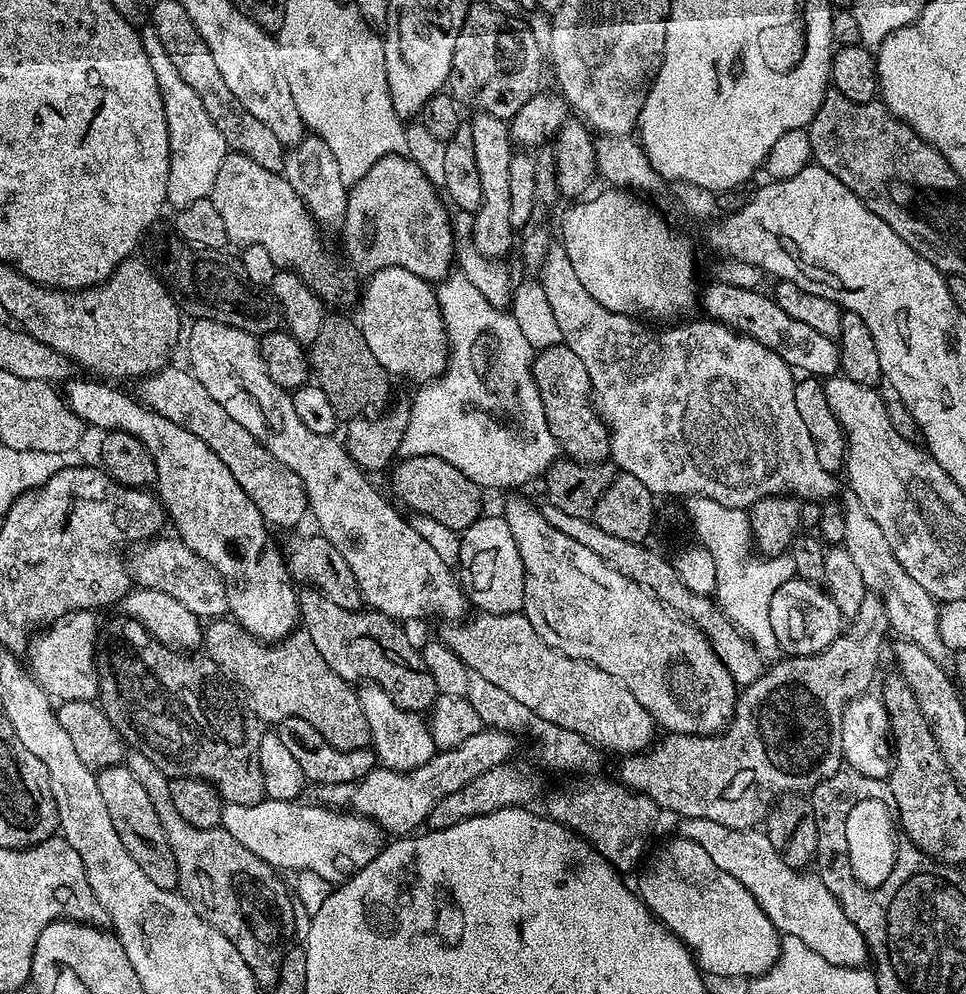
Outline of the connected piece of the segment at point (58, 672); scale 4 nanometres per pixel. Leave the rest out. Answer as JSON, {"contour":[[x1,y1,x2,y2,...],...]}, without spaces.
{"contour":[[88,610,68,612,31,637,26,649,27,667,32,679,53,701,95,701,100,695,100,676,96,673,94,655,96,620,92,616,95,615]]}

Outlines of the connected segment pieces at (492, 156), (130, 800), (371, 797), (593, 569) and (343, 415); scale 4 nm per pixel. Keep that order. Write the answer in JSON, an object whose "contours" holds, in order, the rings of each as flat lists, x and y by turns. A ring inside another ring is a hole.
{"contours":[[[476,110,470,121,472,137,474,138,474,162,478,166,478,180,482,182,482,202,480,209,471,217,472,240,476,243,475,251,483,257,504,258,512,248,512,219,510,218,510,162,514,155,514,141,510,131,509,121,494,118,494,114]],[[124,764,99,769,96,781,106,811,110,814,110,822,114,822,114,830,118,830,118,838,122,838,122,846,126,846,130,858,138,862,142,874,146,874,146,878,150,878,154,886,175,889,178,885,178,866,174,862,170,842,166,842,166,830,162,830,162,822,158,822,154,802,150,802,150,794,146,794,146,789,139,784,138,778,134,778,134,774,130,774]],[[485,727,478,734,466,738,466,742,453,748,437,751,432,760,408,772,396,772,394,769,377,766,368,777,360,781,358,787,353,791,351,807,361,816,372,817,389,837,403,838,415,833,419,829,416,827,427,821,430,810,434,810,434,806,438,802,442,802,442,798,446,798,446,794,454,794,454,790,462,790,462,786,466,786,466,782,474,782,474,778,478,778,478,774,486,774,486,770,494,770,494,766,509,763,513,759,512,751,516,748,516,744,512,740,515,739,511,732]],[[510,497,504,504,502,515,510,526,510,534,514,534,514,542,518,542,518,554,522,558,522,566,524,567,524,607,522,611,524,617,530,622,530,626,534,626,534,630,542,638,542,642,546,642,551,648,566,654,570,658,590,662,594,666,606,670,606,674,621,680,632,691,634,698,638,698,640,705,650,713,657,725,661,729,668,728,664,730,669,733,681,732,682,734,694,734,695,736,715,736,716,733,723,732,728,727,728,723,732,721,732,715,736,713,738,685,736,679,726,670,726,666,722,666,722,662,716,656,716,651,712,649,712,643,704,637,701,628,697,628,689,620,685,620,683,616,675,615,671,608,661,604,648,589,626,579,621,572,612,568,611,565,600,558,594,550,582,546,582,542,576,542,574,538,570,538,570,534,558,531,545,518,543,511,539,507,536,509,526,497]],[[329,315,325,319,322,330,318,330,318,338,314,338,314,342,310,345,310,372,315,383,319,384,322,390,326,390,326,398,330,398,336,415,344,422,367,417,383,409,393,399,389,372,378,364,363,338,359,323,352,318,347,320,344,316]]]}

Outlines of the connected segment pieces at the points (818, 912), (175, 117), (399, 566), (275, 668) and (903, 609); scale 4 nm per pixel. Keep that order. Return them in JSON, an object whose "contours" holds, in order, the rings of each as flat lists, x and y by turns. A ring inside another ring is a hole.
{"contours":[[[706,818,684,820,681,825,678,830,679,835,700,843,702,849,710,854,719,869,736,878,757,900,779,933,802,938,802,942,806,942,806,946,810,946,810,950,814,950,814,954,822,954,822,958,826,958,826,962,837,964,843,968,858,968,869,963,870,957,866,942,862,938,858,926,854,926,854,922,850,922,850,918,846,916,846,910,842,910,838,898,834,898,834,894,830,894,830,890,826,890,826,886,816,874,803,876,805,874,803,871,794,869,784,862,780,857,780,852,771,846,770,838,765,836,763,831,734,830,726,826,718,826,718,822,710,822]],[[151,26,141,27,139,33,146,58,150,58,150,66,158,78,158,90,162,94,166,110,166,126,170,138,168,204,179,210,211,197,214,178,218,178,218,169,222,167,230,149,218,126,214,126,206,106,202,106,202,98,198,98,198,94,194,94,194,89,186,83,186,78,178,74,170,54,166,54,166,46,162,46,162,41,158,39,158,34]],[[196,320,193,325,186,332,187,367,198,378,198,382,206,386,206,394,210,394,210,398,214,398,214,402,218,402,218,406,222,406,222,410,226,410,226,414,238,422,238,426,246,426,256,441,270,454,274,454,274,458,278,458,278,462,282,462,282,466,286,466,289,473,300,481,306,490,307,511,312,512,320,527,317,528,319,535,326,537,330,546,334,546,334,550,346,558,350,570,354,570,361,601,376,611,373,613,397,622,424,620,427,616,437,616,440,622,463,621,469,615,470,601,462,584,456,581,452,573,455,571,449,564,442,562,442,558,438,558,430,542,426,542,426,538,414,530,412,523,400,517,401,509,395,503,388,504,389,497,384,497,368,481,371,480,369,473,357,466,354,458,350,458,348,449,336,436,314,434,314,430,308,429,298,419,289,389,278,386,278,382,274,382,266,370,261,341,246,330,226,326,217,320]],[[216,618,204,628,203,651,246,697,261,722,275,726,286,718,306,718,330,746,338,750,358,750,371,745,370,725,362,714,357,689,344,680,318,654,310,634,293,630,282,640,259,640,231,618]],[[851,494,845,496,845,500,842,500,842,507,846,518,846,538,842,547,850,554,850,558,854,558,854,563,858,565,858,571,862,573,862,582,866,582,869,593,882,598,882,602,886,606,889,629,893,633,896,631,897,637,909,639,910,642,920,646,936,661,943,661,943,656,949,655,950,649,942,642,942,634,938,630,940,612,937,600,926,590,922,590,922,586,918,586,918,582,914,582,914,578,910,578,910,574,906,574,906,570,902,570,902,562,898,562,898,558,894,558,894,550,890,550,890,542,886,542,886,534,882,534,881,528,874,522,874,518,870,518,870,514,866,514,862,502,858,502,858,498]]]}

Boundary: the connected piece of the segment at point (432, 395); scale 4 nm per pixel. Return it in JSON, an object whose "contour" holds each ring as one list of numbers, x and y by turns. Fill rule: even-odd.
{"contour":[[460,270,453,271,444,277,442,283,435,289,437,301,440,303,441,316,445,322,445,330,448,332,448,342,450,345,450,355,448,358,447,371,427,383,421,383,416,388,416,397,410,400,410,422,406,424,406,434,402,438,401,453,405,457,410,456,437,456,450,466,458,466,466,478,470,478,474,483,481,486,487,484,528,484,532,479,543,477,549,466,558,459,558,445,554,434,550,434,550,426,546,422,546,414,542,410,542,398,538,394,538,386,534,382,532,373,532,358,534,349,526,342,525,335,522,334,521,327,515,322,511,311,503,308,495,308,482,296,481,291,469,282]]}

